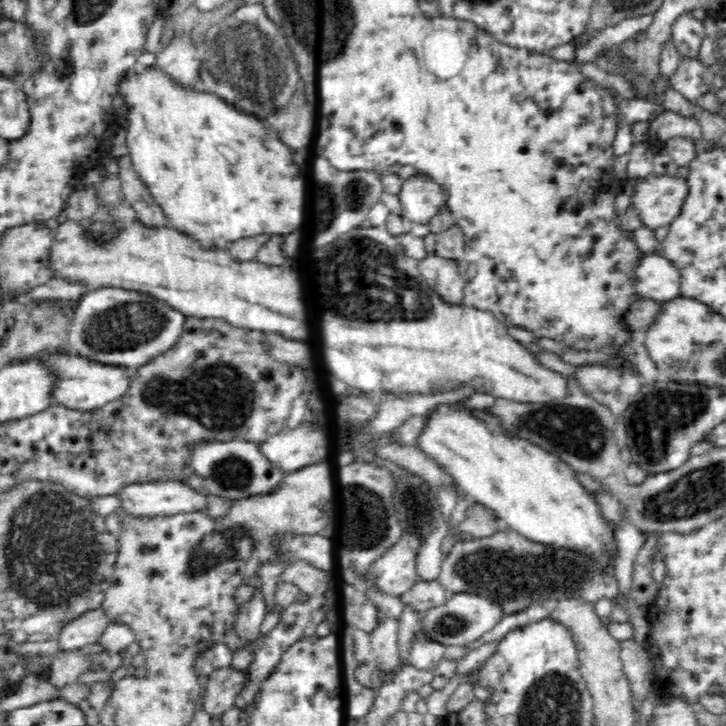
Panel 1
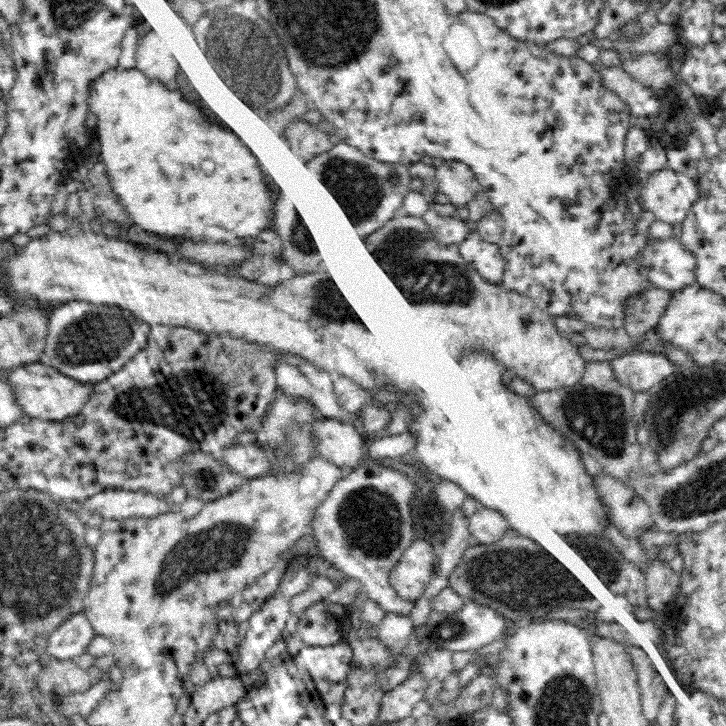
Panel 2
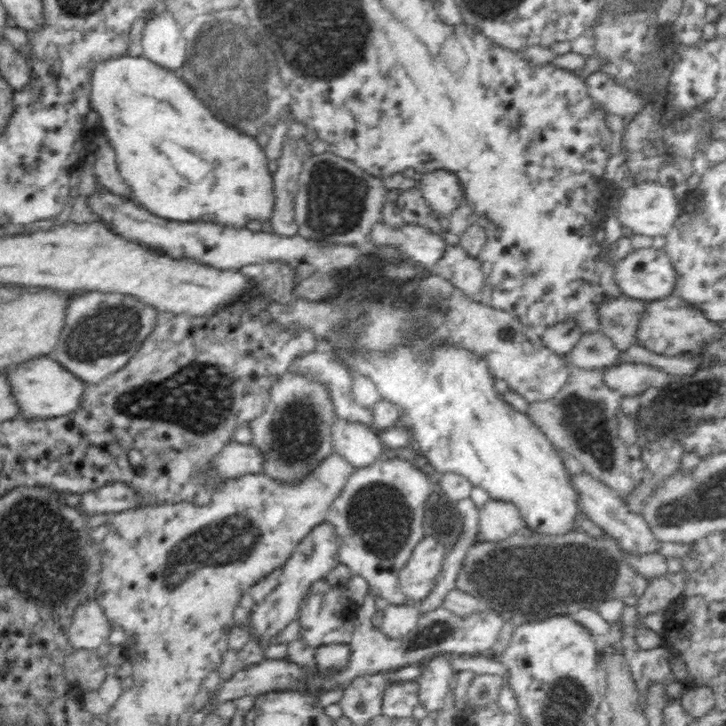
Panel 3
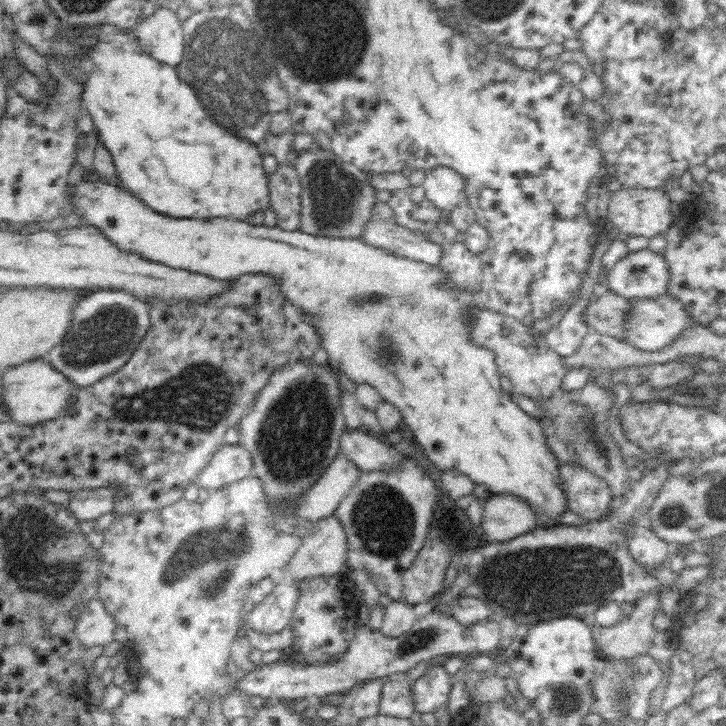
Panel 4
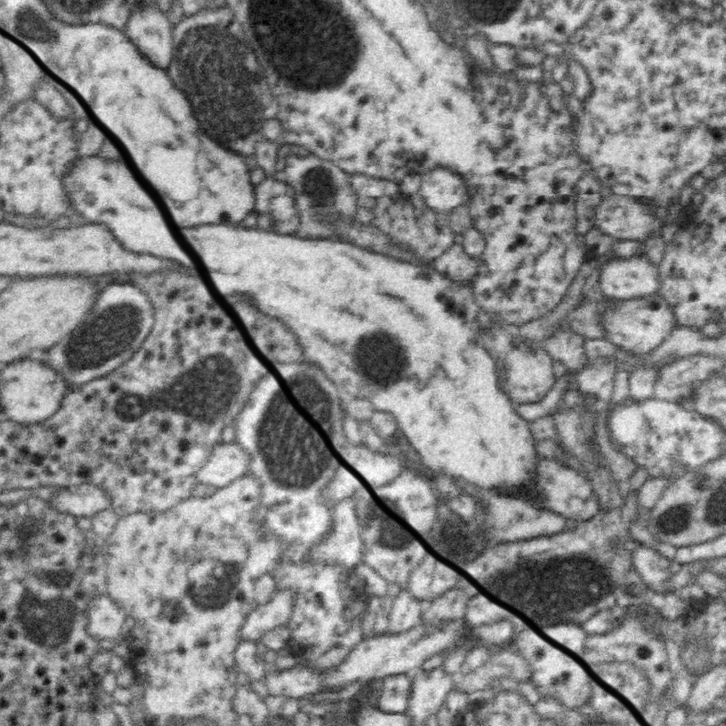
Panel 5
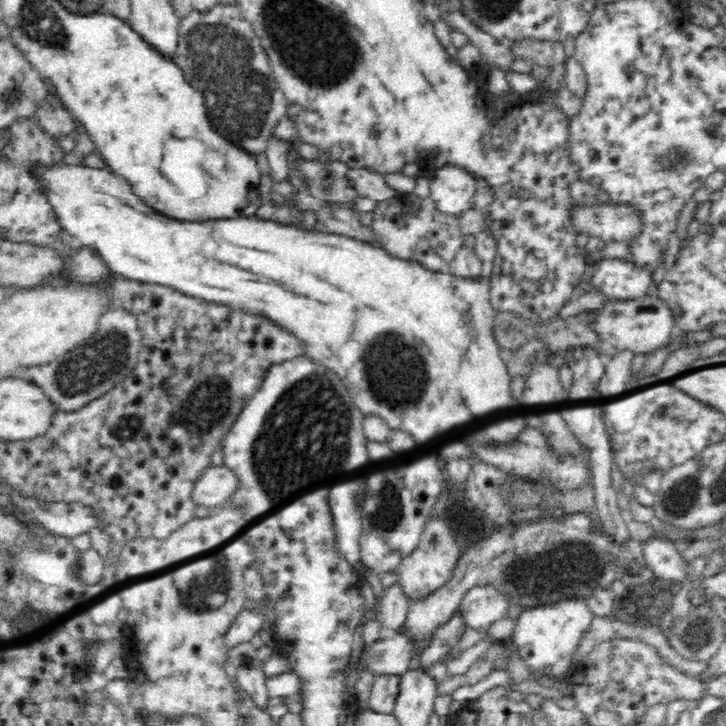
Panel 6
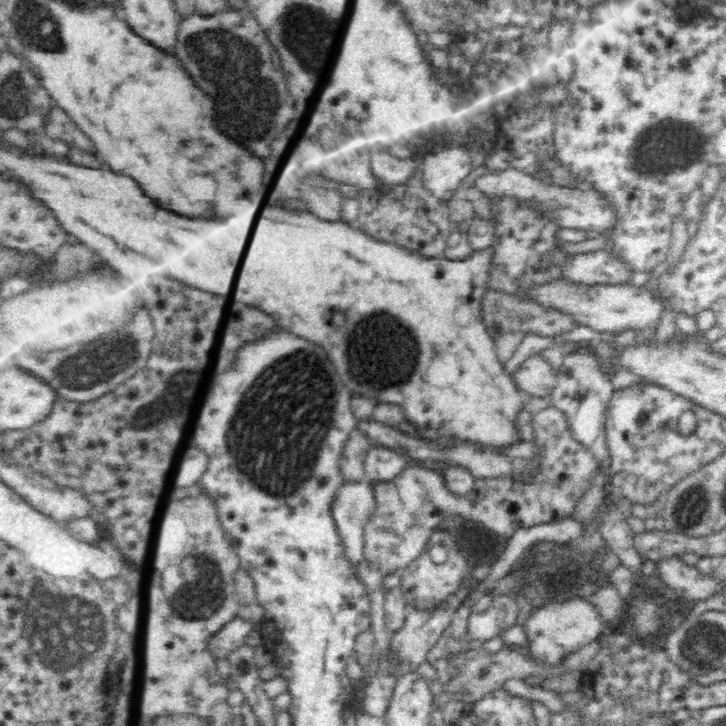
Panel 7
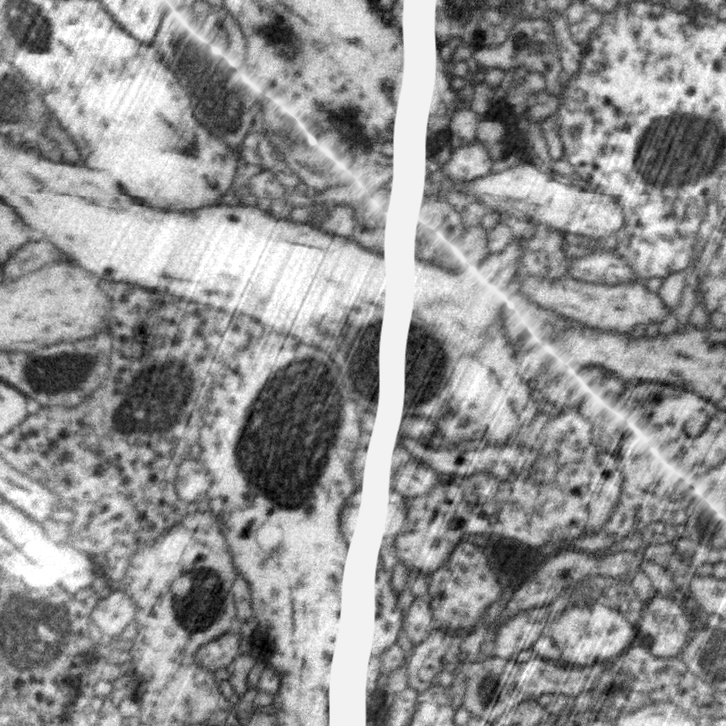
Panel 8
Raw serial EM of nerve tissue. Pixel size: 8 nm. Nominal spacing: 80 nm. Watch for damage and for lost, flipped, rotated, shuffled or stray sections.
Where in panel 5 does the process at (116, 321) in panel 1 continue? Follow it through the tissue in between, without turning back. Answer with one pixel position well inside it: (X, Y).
(122, 322)

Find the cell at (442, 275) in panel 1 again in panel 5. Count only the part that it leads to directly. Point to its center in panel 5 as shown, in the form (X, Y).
(455, 263)

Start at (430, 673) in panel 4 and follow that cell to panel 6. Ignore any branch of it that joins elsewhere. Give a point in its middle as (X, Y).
(418, 698)

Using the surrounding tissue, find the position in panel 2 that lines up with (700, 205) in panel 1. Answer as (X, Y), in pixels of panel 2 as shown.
(718, 195)

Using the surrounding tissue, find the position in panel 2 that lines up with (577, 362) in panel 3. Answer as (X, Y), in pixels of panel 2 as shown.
(593, 349)

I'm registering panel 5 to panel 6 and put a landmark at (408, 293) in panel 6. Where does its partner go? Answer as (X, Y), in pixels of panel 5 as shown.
(397, 289)

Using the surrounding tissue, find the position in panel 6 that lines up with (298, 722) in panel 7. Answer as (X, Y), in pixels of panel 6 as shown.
(301, 722)

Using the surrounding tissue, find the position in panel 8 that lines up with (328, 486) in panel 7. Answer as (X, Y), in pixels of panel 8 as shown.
(333, 496)

